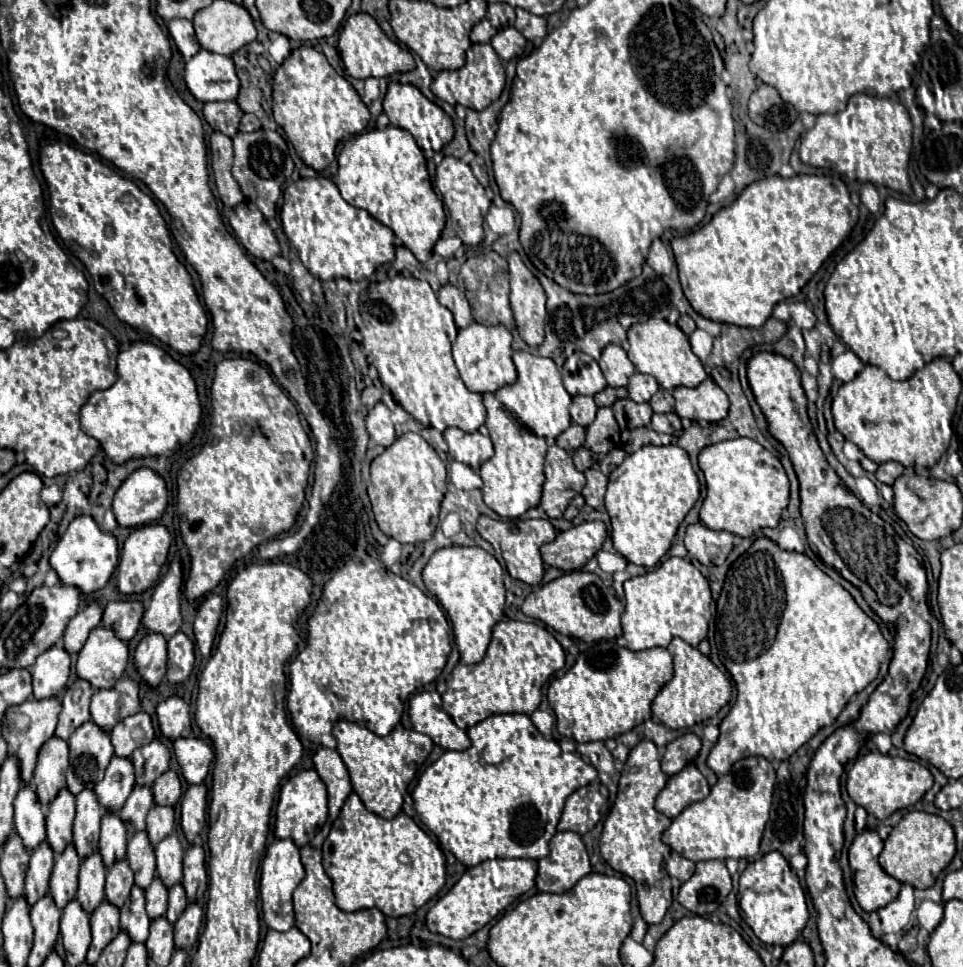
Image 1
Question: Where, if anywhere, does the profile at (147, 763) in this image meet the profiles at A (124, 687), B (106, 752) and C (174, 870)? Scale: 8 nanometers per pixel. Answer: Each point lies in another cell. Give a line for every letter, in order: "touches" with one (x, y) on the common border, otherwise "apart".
A: apart
B: apart
C: apart

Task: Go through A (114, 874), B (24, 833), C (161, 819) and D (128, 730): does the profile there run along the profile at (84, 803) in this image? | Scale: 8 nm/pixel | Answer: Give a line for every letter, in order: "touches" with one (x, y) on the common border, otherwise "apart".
A: apart
B: apart
C: apart
D: apart

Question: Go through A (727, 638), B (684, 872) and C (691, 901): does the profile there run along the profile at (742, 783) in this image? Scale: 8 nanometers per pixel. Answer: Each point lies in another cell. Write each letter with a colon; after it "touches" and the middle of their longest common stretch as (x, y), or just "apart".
A: touches (746, 757)
B: touches (684, 856)
C: touches (710, 859)

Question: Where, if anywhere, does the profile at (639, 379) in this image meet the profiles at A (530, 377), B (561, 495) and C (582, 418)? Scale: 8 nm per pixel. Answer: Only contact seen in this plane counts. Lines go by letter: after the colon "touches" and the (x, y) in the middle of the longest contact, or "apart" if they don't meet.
A: apart
B: apart
C: apart

